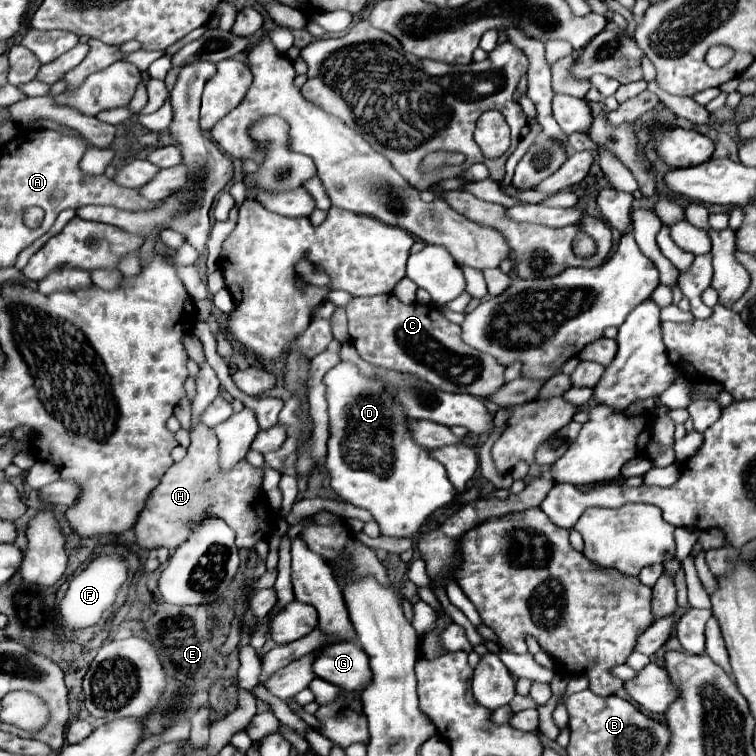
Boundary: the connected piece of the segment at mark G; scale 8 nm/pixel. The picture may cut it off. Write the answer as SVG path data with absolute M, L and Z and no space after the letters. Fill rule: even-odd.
M333 642L319 650L313 660L313 672L345 690L363 690L371 680L369 658L355 642Z

